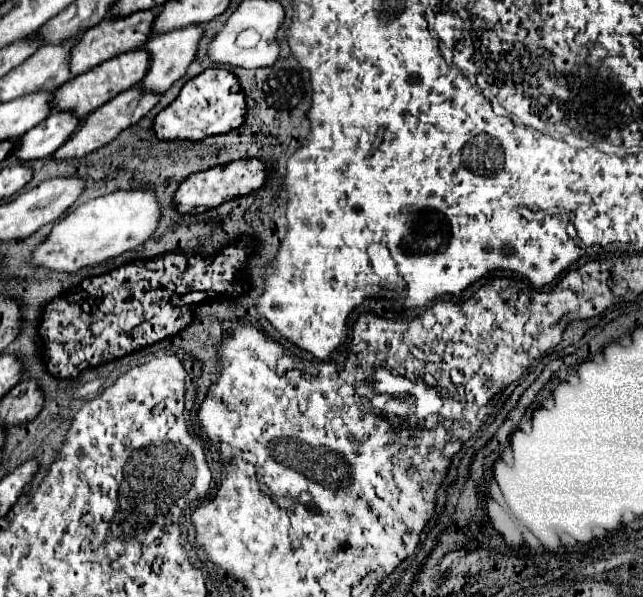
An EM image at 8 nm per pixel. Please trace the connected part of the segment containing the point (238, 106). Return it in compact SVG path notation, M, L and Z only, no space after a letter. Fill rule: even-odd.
M222 68L204 70L202 74L188 80L176 100L156 114L152 122L152 134L158 140L190 140L186 136L196 136L194 140L204 140L214 134L226 134L244 122L244 94L240 94L238 80L232 72Z

